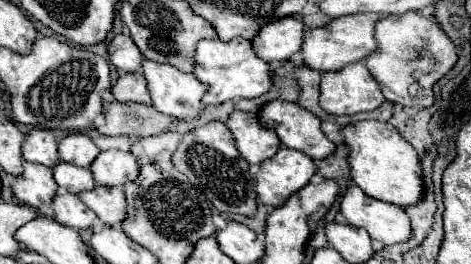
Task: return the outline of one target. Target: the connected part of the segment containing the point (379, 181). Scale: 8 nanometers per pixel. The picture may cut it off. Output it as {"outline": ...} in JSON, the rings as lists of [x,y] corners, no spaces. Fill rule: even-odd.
{"outline":[[[358,121],[340,129],[344,145],[350,149],[348,165],[352,181],[374,199],[382,199],[400,207],[414,205],[422,197],[422,169],[420,159],[410,143],[406,143],[400,133],[382,121]]]}

